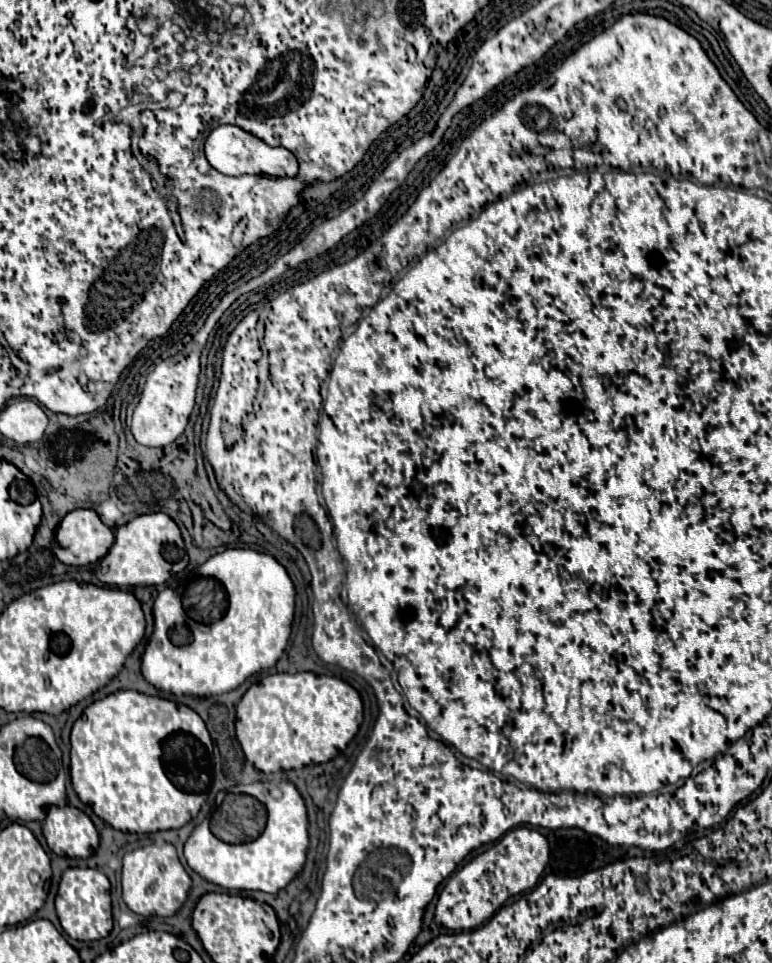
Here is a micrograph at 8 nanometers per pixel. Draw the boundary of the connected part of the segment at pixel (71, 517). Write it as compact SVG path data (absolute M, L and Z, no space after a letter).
M74 510L58 526L54 554L70 566L86 566L106 556L114 544L114 530L102 524L94 510Z

